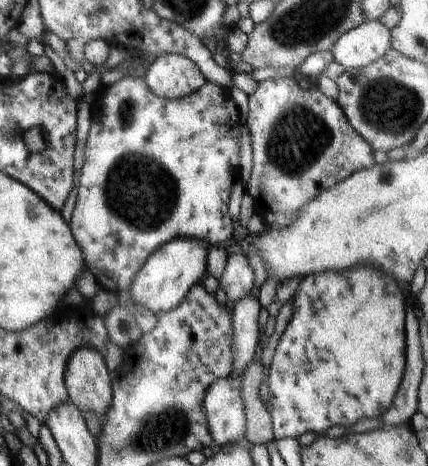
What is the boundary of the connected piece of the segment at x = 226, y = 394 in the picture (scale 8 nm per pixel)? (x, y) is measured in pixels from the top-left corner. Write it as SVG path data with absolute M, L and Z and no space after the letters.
M230 374L214 380L204 399L210 436L217 448L234 444L246 436L246 412L240 396L242 376Z

